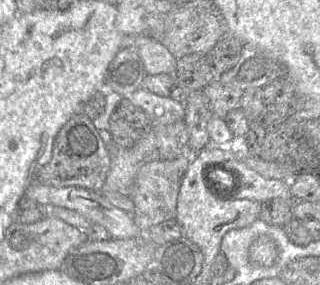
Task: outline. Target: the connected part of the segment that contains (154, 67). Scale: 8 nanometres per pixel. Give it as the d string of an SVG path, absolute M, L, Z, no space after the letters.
M145 33L137 37L137 48L147 75L174 75L177 59L163 44Z

